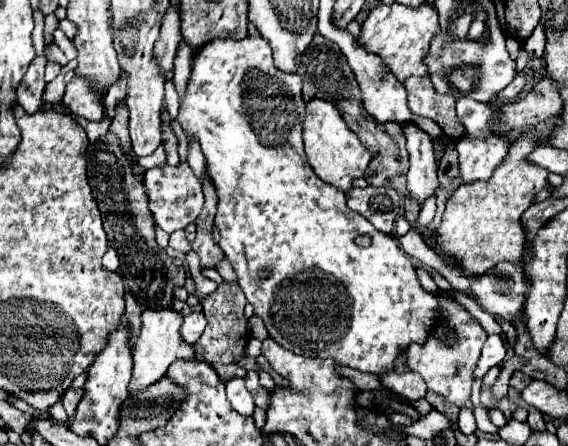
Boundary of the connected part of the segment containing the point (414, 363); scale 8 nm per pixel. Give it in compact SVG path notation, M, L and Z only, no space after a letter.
M435 294L435 298L439 300L437 308L441 310L441 318L437 318L435 326L429 330L429 338L423 344L409 344L409 350L405 352L407 368L421 374L429 390L441 394L445 400L461 408L471 398L475 368L481 358L481 348L487 340L487 332L479 326L477 318L457 300L441 294Z

